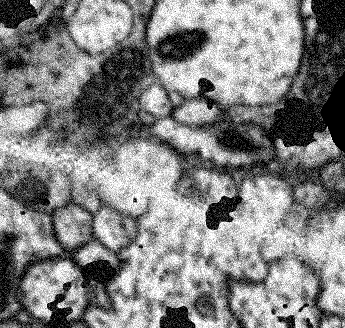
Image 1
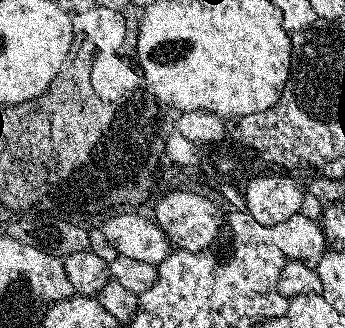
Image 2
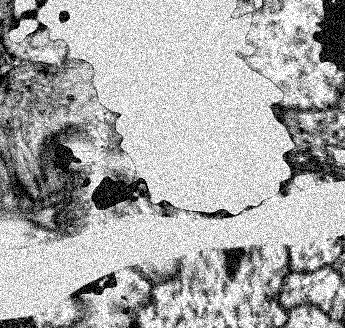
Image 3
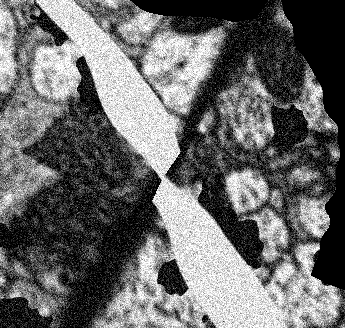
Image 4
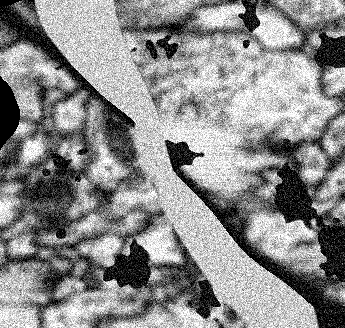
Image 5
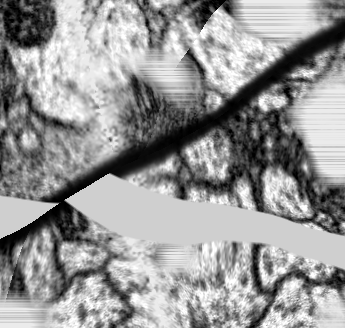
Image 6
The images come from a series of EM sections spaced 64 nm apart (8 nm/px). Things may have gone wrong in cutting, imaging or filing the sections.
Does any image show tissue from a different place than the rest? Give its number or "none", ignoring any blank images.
5

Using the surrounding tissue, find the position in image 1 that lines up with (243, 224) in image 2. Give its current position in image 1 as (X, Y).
(207, 187)

